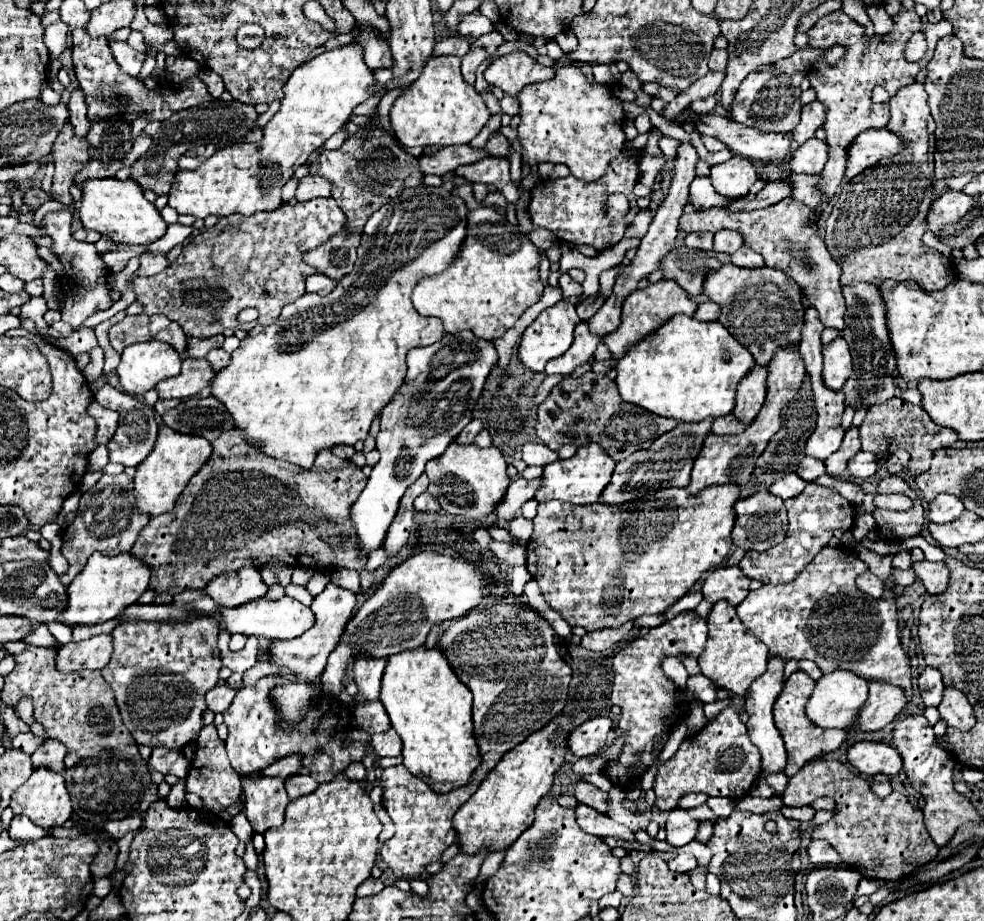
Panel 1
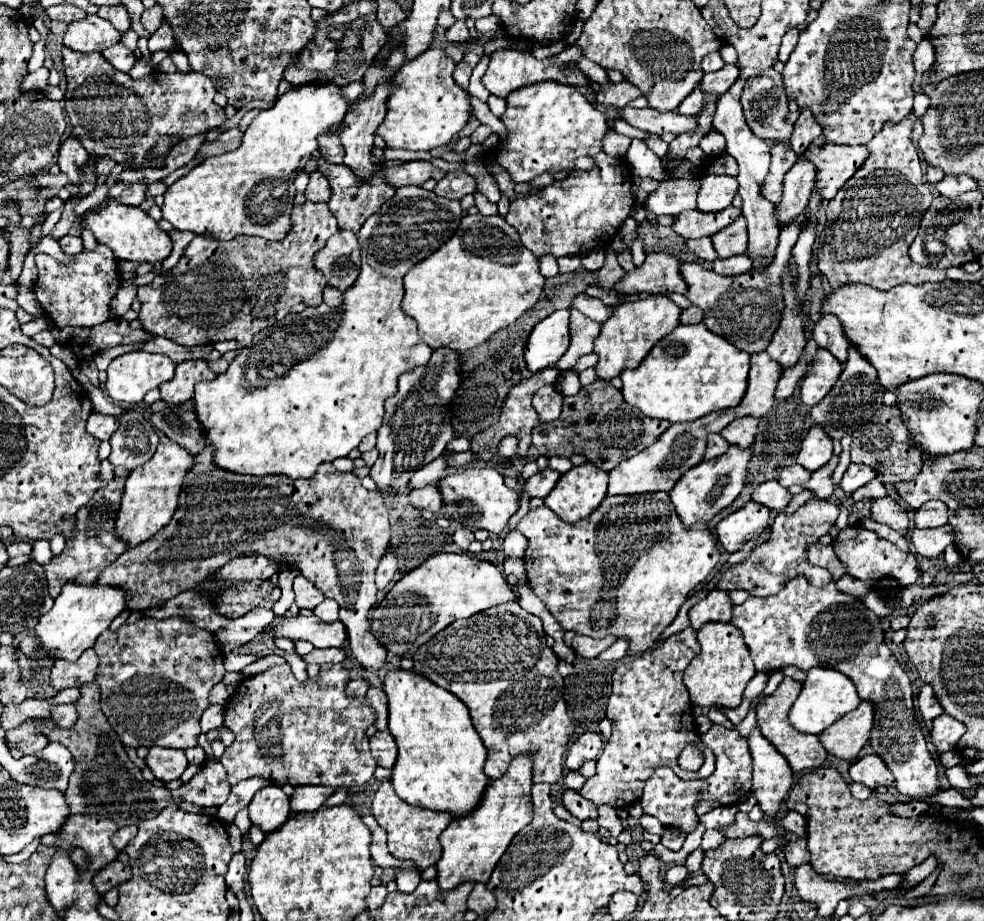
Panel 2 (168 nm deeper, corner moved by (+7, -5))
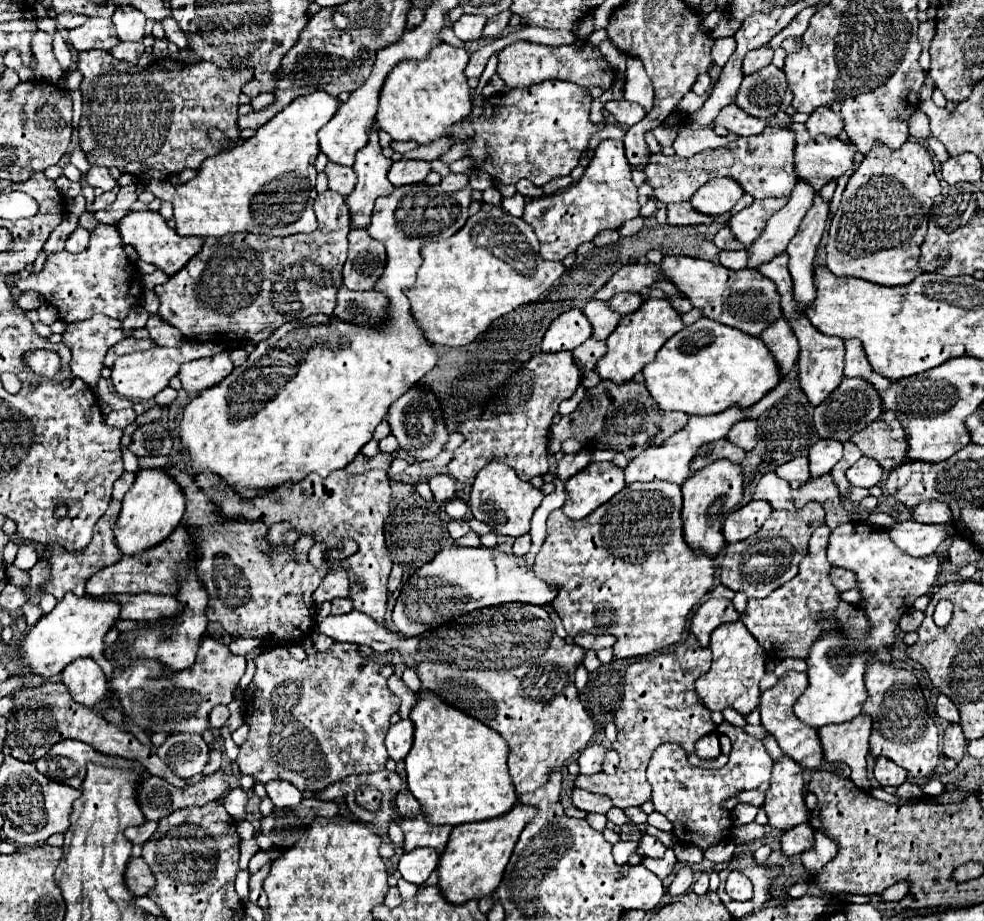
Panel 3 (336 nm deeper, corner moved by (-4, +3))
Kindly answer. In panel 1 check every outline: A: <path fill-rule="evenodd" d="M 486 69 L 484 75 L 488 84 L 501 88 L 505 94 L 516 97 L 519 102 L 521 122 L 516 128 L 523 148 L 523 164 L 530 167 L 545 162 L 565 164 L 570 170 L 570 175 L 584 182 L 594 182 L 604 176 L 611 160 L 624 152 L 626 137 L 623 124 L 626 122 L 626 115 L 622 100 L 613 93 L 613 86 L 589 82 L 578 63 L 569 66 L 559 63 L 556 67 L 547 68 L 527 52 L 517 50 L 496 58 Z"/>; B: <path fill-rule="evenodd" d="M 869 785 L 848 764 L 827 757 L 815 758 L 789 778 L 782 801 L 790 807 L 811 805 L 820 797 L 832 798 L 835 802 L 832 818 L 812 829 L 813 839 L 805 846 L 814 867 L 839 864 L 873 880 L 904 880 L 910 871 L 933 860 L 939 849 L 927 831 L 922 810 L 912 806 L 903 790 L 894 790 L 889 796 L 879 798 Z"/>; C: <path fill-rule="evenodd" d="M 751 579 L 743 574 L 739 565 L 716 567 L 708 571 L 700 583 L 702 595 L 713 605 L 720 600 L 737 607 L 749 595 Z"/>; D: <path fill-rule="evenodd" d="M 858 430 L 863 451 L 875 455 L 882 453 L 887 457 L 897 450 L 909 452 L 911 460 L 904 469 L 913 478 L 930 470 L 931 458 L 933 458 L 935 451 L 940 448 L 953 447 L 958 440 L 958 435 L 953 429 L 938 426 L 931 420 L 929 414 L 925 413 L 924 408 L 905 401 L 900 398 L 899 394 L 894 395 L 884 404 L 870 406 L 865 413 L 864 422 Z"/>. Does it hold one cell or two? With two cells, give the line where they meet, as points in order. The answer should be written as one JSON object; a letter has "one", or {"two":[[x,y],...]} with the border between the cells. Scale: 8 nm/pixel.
{"A":{"two":[[556,67],[554,75],[550,79],[527,84],[516,96]]},"B":{"two":[[813,839],[821,838],[825,840],[836,851],[840,857],[841,864]]},"C":"one","D":"one"}

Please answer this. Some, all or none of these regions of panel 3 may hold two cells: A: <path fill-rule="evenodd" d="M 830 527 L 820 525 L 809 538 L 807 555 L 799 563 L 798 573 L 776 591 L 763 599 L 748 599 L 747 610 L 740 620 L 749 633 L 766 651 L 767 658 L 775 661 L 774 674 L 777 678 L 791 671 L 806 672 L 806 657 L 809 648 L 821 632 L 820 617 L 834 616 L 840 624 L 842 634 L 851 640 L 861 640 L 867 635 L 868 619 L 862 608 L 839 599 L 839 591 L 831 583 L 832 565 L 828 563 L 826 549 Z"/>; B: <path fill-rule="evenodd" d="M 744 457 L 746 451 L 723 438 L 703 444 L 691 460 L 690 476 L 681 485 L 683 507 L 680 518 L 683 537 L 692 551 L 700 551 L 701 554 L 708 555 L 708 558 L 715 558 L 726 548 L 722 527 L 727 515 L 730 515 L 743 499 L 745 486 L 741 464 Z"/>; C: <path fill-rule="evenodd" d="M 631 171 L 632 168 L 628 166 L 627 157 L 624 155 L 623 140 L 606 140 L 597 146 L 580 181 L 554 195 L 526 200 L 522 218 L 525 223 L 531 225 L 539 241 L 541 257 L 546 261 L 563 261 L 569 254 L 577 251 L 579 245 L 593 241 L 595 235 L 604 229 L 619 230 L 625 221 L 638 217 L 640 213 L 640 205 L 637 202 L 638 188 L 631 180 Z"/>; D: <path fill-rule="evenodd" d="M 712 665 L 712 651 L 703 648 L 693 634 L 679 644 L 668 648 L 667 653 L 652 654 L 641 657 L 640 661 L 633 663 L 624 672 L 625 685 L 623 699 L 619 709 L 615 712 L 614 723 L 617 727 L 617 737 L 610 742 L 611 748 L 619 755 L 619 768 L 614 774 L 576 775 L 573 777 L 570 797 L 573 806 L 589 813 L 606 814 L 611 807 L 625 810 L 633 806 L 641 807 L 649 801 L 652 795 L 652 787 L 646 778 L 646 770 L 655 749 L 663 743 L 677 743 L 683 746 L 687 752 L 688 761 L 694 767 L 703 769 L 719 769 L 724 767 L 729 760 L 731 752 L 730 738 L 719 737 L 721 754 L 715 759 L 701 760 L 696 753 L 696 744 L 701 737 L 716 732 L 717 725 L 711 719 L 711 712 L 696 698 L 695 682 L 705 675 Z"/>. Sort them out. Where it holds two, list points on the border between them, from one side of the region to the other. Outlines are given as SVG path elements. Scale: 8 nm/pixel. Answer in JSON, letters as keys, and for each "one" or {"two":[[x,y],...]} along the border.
{"A":{"two":[[805,659],[801,657],[785,657],[775,662]]},"B":{"two":[[740,465],[730,462],[726,458],[721,458],[710,462],[690,476]]},"C":"one","D":{"two":[[572,787],[576,786],[591,792],[597,792],[606,796],[614,805]]}}

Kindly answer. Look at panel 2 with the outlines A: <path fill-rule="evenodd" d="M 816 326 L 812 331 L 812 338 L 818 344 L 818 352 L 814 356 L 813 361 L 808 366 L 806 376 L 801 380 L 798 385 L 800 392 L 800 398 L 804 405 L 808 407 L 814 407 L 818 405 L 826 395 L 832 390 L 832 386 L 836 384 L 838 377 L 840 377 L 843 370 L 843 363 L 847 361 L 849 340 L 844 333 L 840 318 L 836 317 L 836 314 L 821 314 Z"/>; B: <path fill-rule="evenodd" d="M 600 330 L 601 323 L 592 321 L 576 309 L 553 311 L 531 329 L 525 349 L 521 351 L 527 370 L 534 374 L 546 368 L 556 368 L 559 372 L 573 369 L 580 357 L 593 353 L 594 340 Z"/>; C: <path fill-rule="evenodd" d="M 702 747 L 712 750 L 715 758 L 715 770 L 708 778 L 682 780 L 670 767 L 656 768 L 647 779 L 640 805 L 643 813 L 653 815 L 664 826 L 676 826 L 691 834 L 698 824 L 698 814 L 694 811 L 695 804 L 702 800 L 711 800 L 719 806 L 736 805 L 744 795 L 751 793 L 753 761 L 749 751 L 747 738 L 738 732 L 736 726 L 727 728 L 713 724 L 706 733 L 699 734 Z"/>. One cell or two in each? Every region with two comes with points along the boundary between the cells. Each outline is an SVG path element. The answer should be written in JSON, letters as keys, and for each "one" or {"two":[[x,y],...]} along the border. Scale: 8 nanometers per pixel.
{"A":{"two":[[819,348],[826,348],[842,364]]},"B":{"two":[[570,309],[568,317],[569,342],[567,348],[555,363],[555,367]]},"C":"one"}

